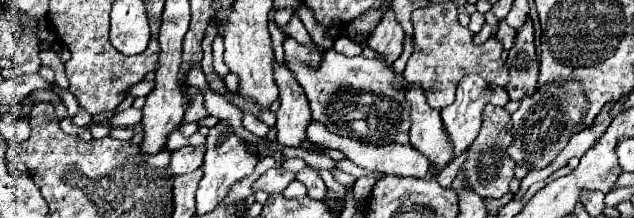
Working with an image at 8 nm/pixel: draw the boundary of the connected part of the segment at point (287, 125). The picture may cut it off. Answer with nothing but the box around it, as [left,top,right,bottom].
[275,62,311,148]

